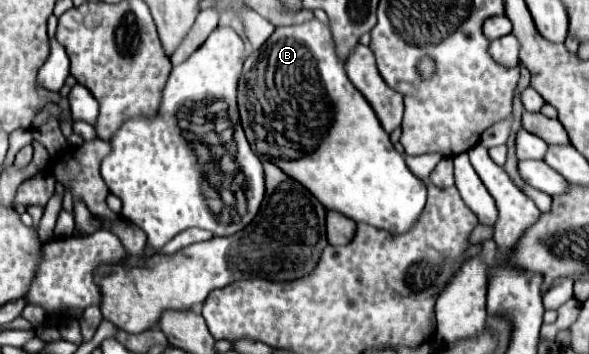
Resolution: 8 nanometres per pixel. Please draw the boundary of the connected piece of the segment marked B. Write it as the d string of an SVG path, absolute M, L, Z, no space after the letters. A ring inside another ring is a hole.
M311 20L311 22L305 22L305 24L299 24L299 26L281 26L281 28L275 28L275 32L269 36L269 42L265 42L259 52L255 54L253 58L253 52L245 58L243 62L243 70L241 70L241 76L239 76L239 82L237 82L237 104L239 104L239 116L241 116L241 124L243 124L243 130L247 134L247 140L253 148L253 152L257 154L257 158L261 162L265 162L265 156L277 164L287 176L291 176L293 180L297 180L301 186L305 186L321 204L325 204L327 210L335 210L335 212L341 212L345 214L347 218L355 220L355 222L365 222L365 224L371 224L375 228L383 228L383 230L389 230L389 232L407 232L419 218L421 210L425 208L425 198L427 198L427 188L425 188L425 182L419 180L417 176L411 174L411 170L407 168L405 164L405 158L395 152L389 136L385 134L385 130L381 128L373 108L369 106L369 102L363 98L363 94L349 82L347 74L345 74L345 68L341 66L337 54L335 54L335 44L331 40L331 32L327 26L323 26L319 20Z

